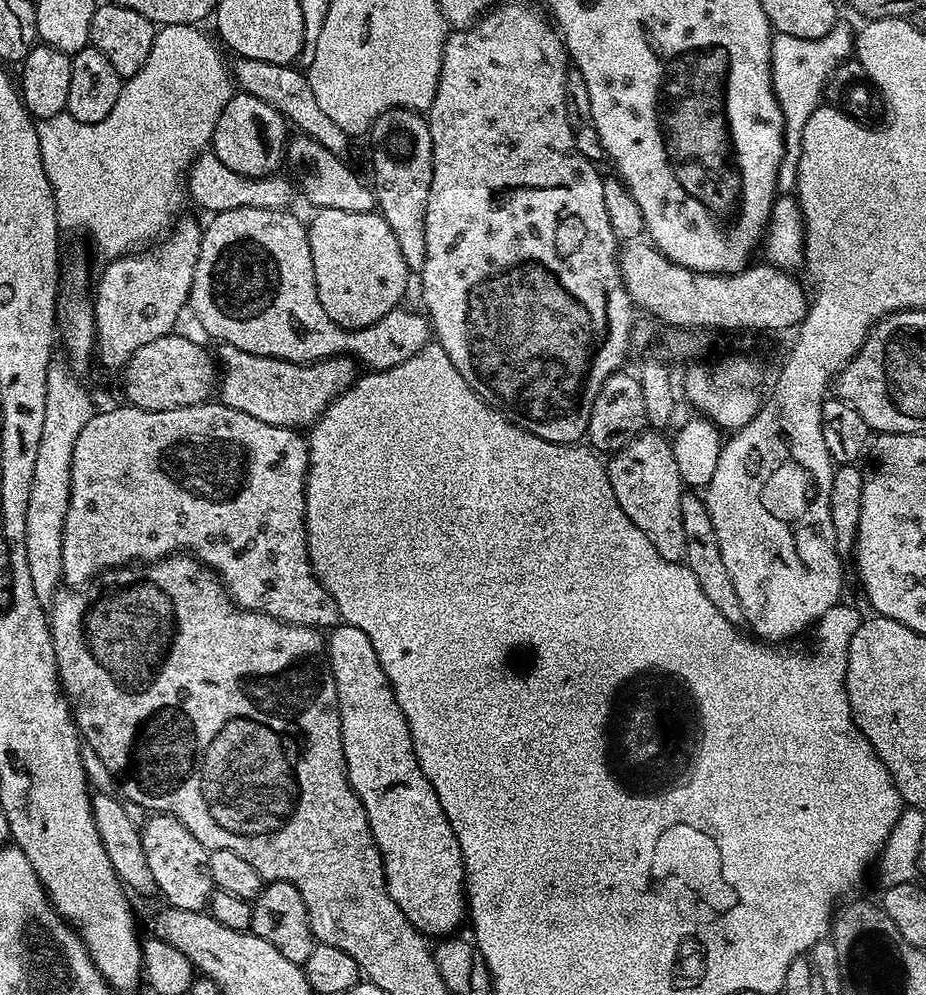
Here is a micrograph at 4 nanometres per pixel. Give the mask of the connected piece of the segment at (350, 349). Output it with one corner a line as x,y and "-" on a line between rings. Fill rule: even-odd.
246,206
217,212
209,219
212,220
209,224
203,225
198,262
192,275
190,312
192,308
206,335
213,336
220,344
238,346
238,350
246,350
246,354
255,356
273,356
295,364
311,364
314,360
325,360
327,356
345,355
351,356
363,367
365,364
368,370
398,366
406,362
406,358
414,358
418,350
430,343
430,321
427,315
419,311
411,312
405,306
390,310
390,314
378,318
378,322
365,328
349,330
341,324
335,324
330,314
322,310
322,302
318,302
314,258
305,221
300,221
292,214
288,210
279,212

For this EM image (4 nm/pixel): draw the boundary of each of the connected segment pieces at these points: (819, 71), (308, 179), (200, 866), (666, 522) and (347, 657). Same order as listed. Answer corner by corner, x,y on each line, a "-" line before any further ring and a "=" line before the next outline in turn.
844,22
837,23
828,34
817,40
794,38
794,34
776,32
772,37
772,89
784,119
784,142
789,148
800,147
800,135
810,122
810,114
821,107
820,95
825,95
826,85
833,70
839,68
854,52
854,32
=
303,134
293,135
286,146
286,160
296,170
299,191
301,188
314,208
350,210
352,213
375,211
375,191
364,185
341,157
331,154
318,141
=
152,814
144,820
140,828
142,849
146,854
146,861
150,866
153,874
153,882
155,891
160,891
165,896
167,903
171,907
178,910
194,910
199,912
207,909
208,898
214,891
214,885
210,878
210,862
208,861
209,849
202,846
202,842
198,842
198,838
194,838
194,834
190,834
190,830
177,816
167,814
=
645,430
635,436
625,448
611,453
607,461
610,486
622,514
650,538
654,550
672,564
681,563
686,554
686,537
682,527
682,498
686,485
680,481
678,465
674,463
672,445
656,430
=
341,622
327,633
326,663
332,670
334,686
338,690
342,750
348,781
366,810
372,836
384,859
384,877
390,898
394,898
398,910
406,914
417,932
428,938
447,937
455,933
452,931
466,916
464,859
458,838
454,838
454,830
442,810
442,802
438,802
434,786
430,786
426,774
422,774
418,766
408,723
394,698
394,690
378,662
378,654
374,654
374,645
362,630
358,630
358,626

